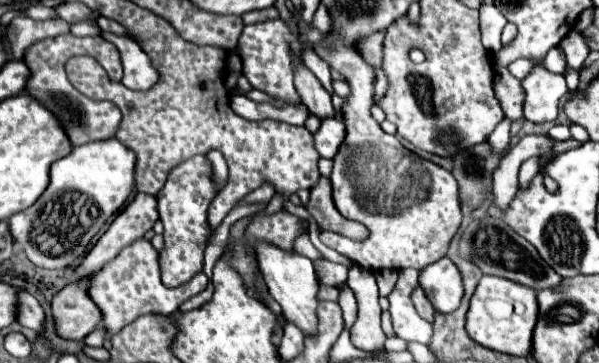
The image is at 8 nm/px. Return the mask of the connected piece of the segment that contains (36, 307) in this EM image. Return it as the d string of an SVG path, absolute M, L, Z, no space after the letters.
M22 292L20 294L18 324L22 324L24 328L32 328L36 334L42 334L46 330L46 314L44 314L44 308L28 292Z

